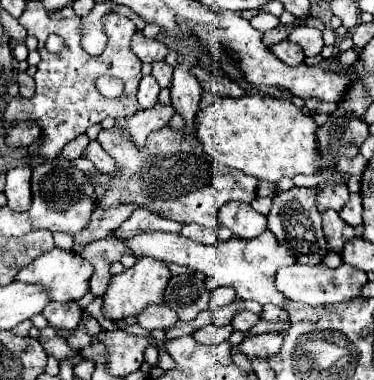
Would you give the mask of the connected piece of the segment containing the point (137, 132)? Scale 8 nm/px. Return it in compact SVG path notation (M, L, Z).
M156 103L154 107L144 109L144 111L132 115L132 117L118 119L116 127L126 131L138 149L144 149L148 135L154 133L154 131L160 131L162 127L166 127L172 115L174 115L172 105Z

